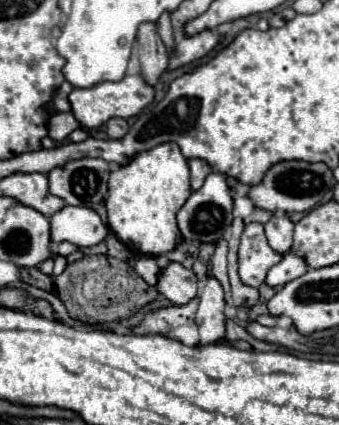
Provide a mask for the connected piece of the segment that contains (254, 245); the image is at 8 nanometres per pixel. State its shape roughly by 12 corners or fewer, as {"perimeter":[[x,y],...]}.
{"perimeter":[[250,223],[238,249],[238,273],[260,287],[282,255],[266,241],[264,227]]}

